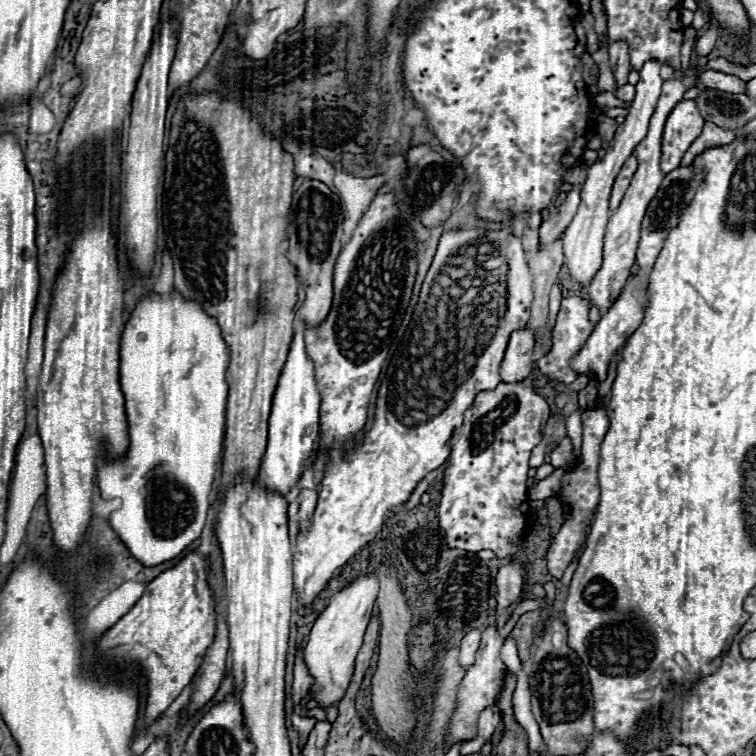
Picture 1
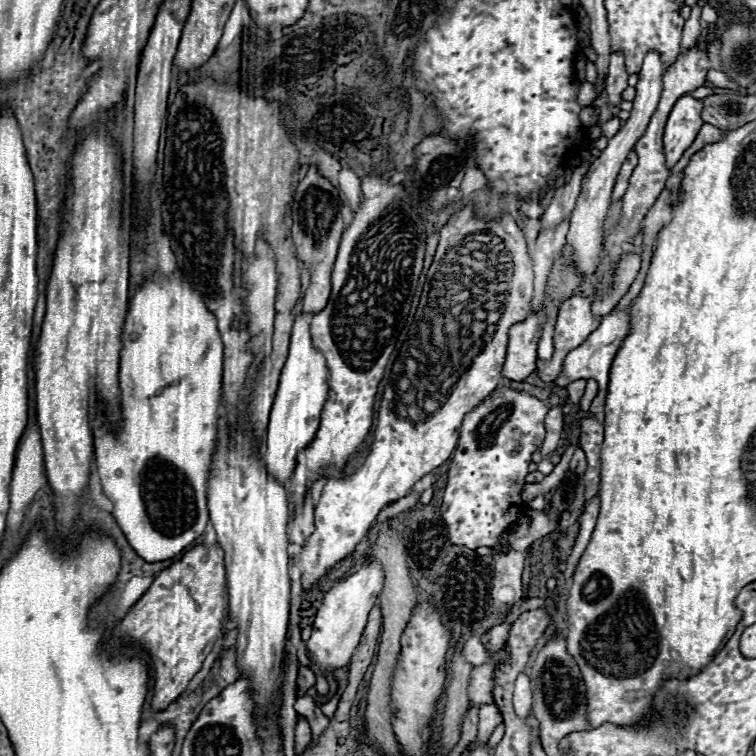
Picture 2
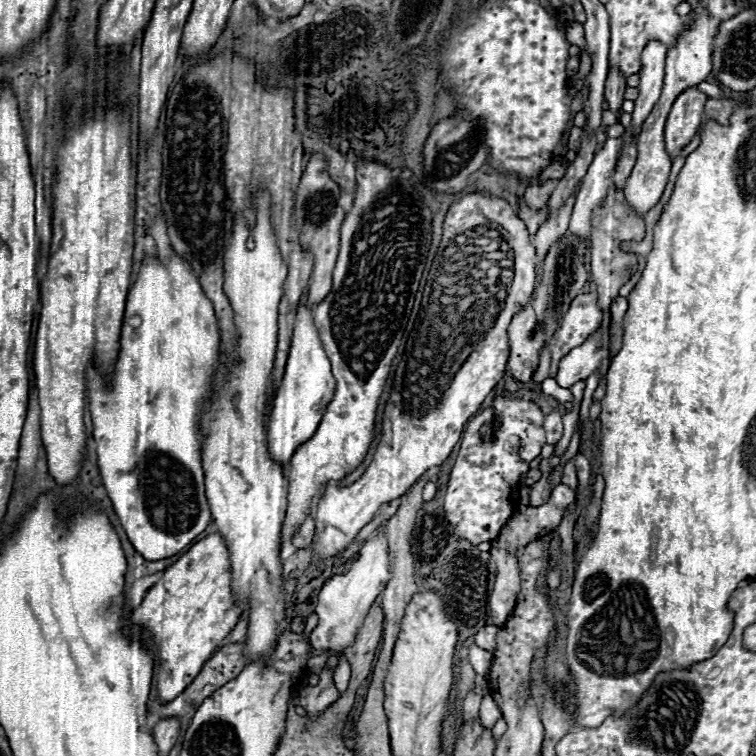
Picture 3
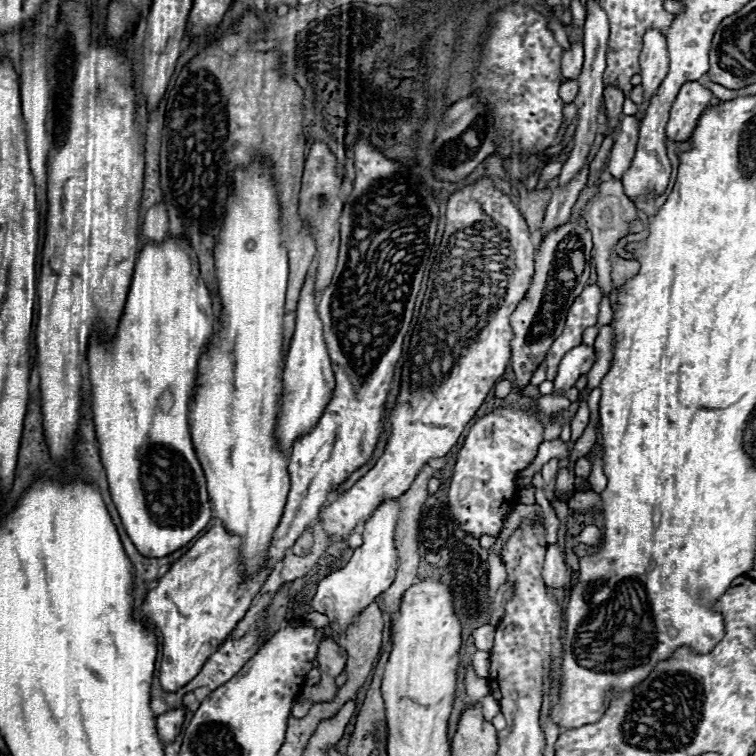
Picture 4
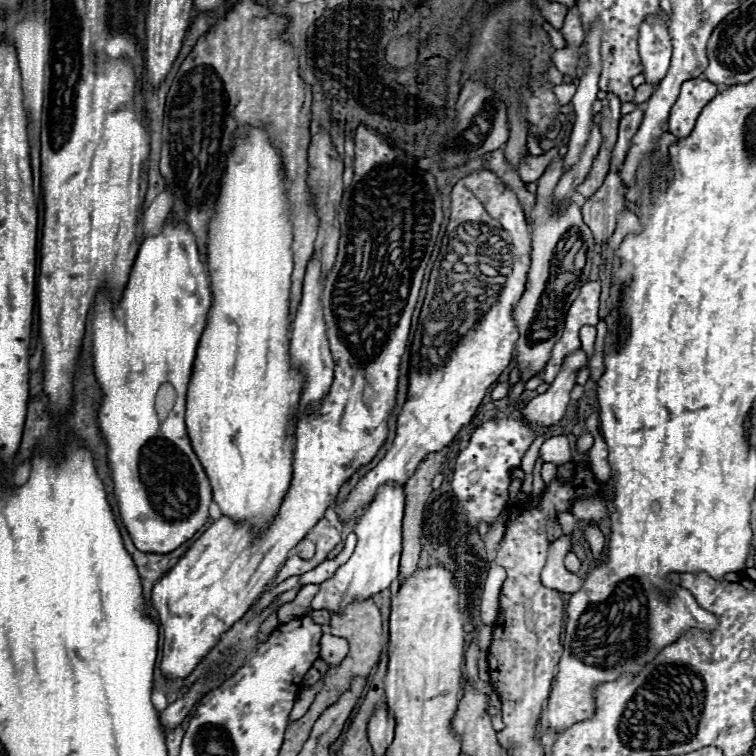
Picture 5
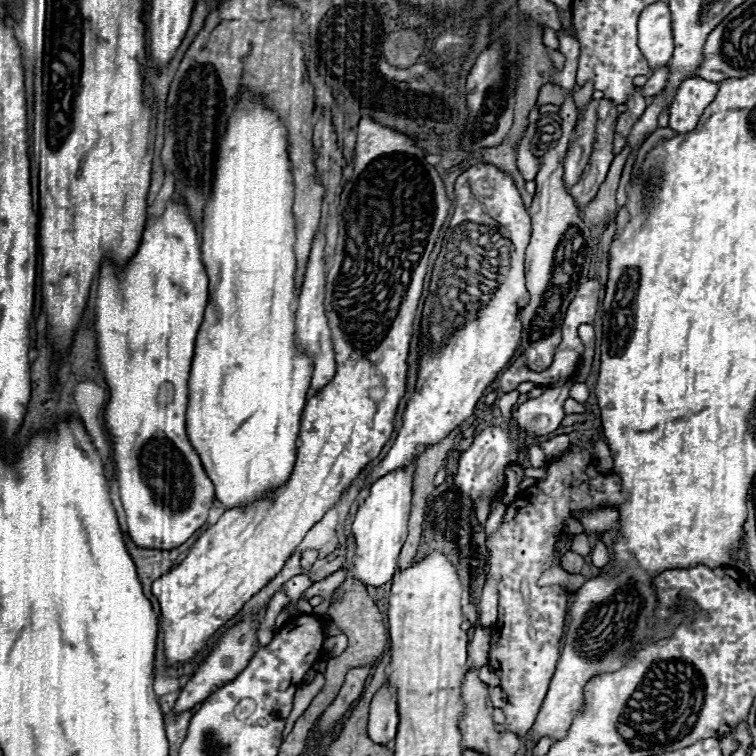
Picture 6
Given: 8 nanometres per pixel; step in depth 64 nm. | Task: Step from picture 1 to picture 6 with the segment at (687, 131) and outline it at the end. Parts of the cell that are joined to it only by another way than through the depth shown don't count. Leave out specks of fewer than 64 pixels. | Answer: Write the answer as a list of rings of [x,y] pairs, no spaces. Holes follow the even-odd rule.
[[[688,78],[684,80],[676,96],[670,104],[670,128],[678,134],[684,134],[686,130],[694,130],[698,124],[698,118],[702,116],[702,110],[716,98],[718,84],[712,84],[704,78]]]

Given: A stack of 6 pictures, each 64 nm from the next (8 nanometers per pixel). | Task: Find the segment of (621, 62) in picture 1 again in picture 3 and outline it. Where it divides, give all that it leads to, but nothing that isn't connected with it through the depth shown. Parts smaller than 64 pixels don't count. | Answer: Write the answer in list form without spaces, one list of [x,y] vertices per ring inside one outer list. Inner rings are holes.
[[[610,72],[606,80],[606,92],[604,98],[608,102],[608,110],[618,112],[622,102],[624,102],[624,90],[626,90],[626,80],[618,72]]]

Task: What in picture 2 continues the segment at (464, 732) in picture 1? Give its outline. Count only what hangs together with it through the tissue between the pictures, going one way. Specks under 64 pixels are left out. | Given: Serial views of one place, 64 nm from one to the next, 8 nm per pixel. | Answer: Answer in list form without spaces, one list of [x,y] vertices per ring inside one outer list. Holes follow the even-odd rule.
[[[488,662],[488,664],[482,664],[480,668],[472,670],[472,680],[470,680],[470,690],[468,690],[472,704],[478,704],[478,706],[492,704],[494,670],[496,670],[496,662]]]

